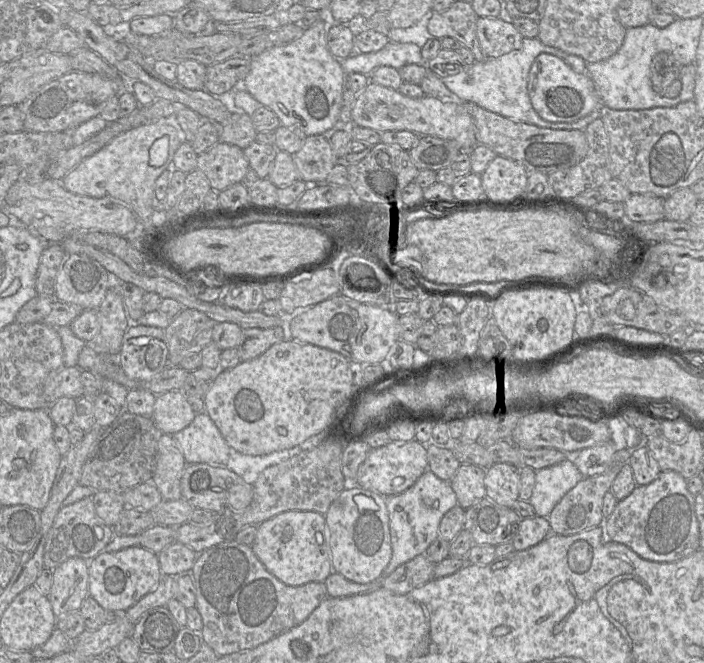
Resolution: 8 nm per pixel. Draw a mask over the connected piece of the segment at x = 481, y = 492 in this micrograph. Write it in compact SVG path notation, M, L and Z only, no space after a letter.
M461 464L450 480L458 504L465 510L486 497L485 475L486 469L481 466Z

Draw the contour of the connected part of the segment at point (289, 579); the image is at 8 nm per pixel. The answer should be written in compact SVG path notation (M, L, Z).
M289 510L277 514L258 525L251 546L265 568L287 585L324 582L332 573L329 530L319 512Z

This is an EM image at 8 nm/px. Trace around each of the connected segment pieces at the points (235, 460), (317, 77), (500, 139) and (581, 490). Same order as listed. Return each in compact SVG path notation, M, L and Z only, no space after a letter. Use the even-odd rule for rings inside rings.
M288 449L257 456L237 452L232 454L226 467L253 485L264 469L291 457L295 451L296 449Z
M323 13L323 18L305 30L300 38L252 57L250 71L242 84L237 87L246 89L258 102L275 112L282 126L298 129L306 136L324 135L327 138L341 110L343 79L347 74L328 49L329 21L327 15Z
M463 102L475 124L477 143L491 148L497 155L510 158L522 164L527 172L551 173L568 169L578 164L588 152L584 131L555 130L523 122L515 122L488 111L472 102Z
M617 449L613 456L613 462L604 473L584 477L574 488L567 492L547 517L551 527L550 534L574 535L601 526L604 523L602 513L604 496L610 491L612 483L622 467L629 462L630 456L631 450Z

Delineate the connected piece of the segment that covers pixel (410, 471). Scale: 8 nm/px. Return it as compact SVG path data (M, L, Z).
M416 439L407 442L393 442L371 449L360 465L354 484L374 491L381 496L394 496L405 492L428 469L427 446Z

